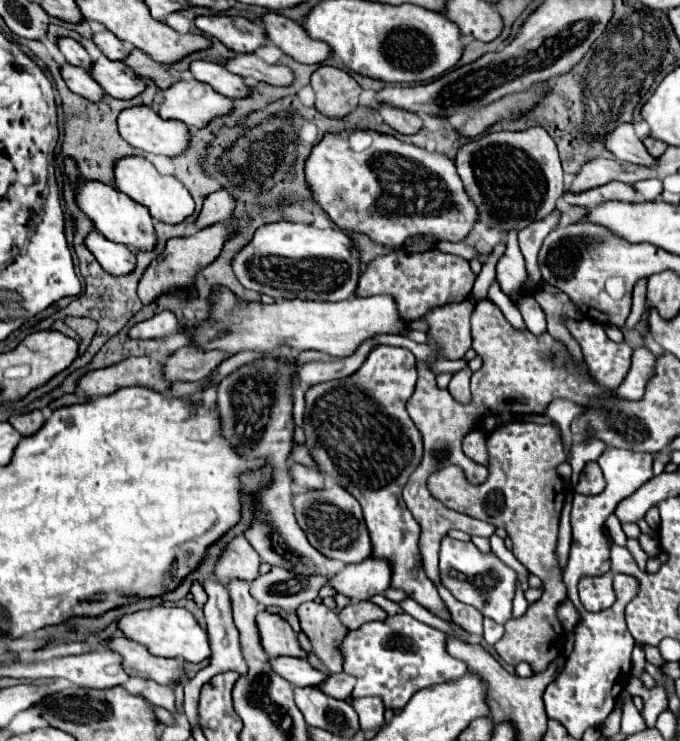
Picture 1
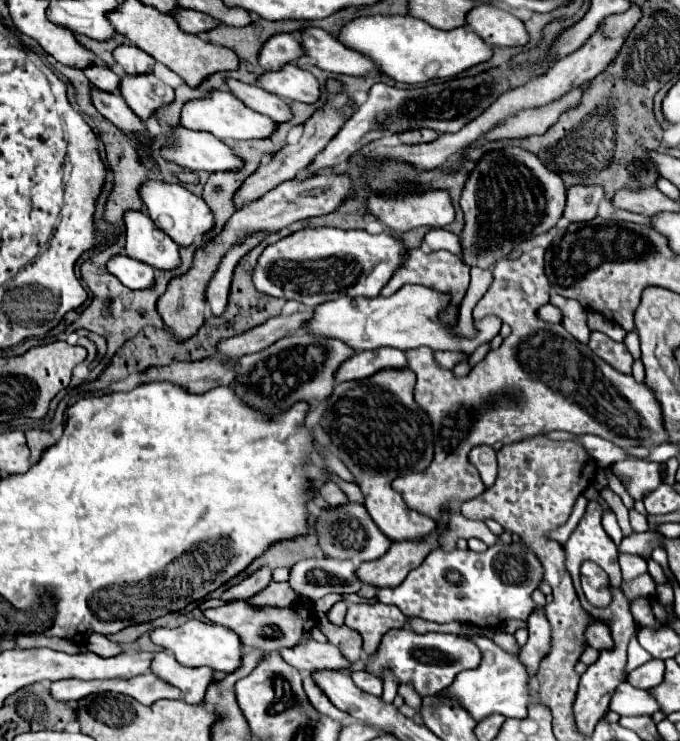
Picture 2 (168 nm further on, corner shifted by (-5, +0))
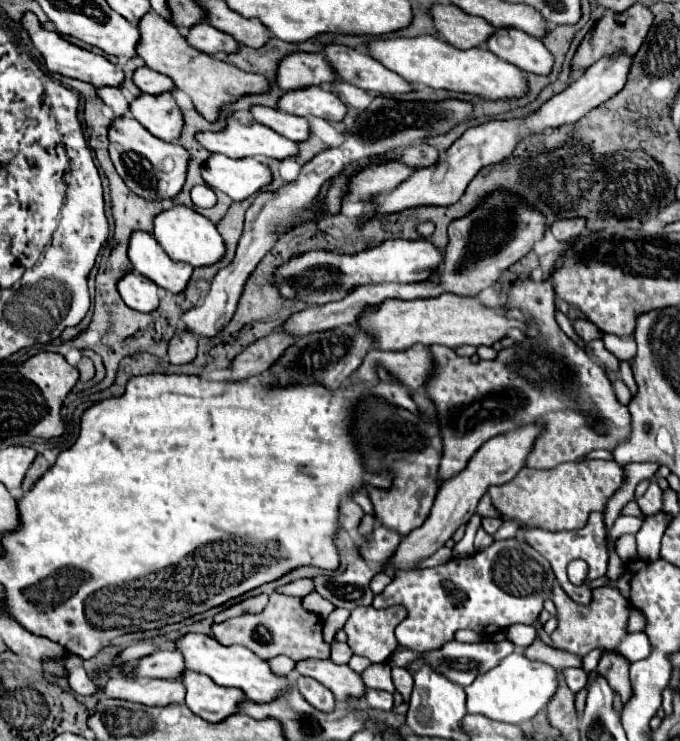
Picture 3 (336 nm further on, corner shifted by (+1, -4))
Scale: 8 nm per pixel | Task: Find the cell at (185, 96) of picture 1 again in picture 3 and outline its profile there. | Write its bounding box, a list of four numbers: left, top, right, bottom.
[196,117,298,159]

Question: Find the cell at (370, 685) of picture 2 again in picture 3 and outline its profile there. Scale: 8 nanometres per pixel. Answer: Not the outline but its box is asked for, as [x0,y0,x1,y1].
[364,689,394,711]

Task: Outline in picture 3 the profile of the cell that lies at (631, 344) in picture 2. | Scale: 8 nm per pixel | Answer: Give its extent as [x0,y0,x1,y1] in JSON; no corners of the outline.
[619,361,637,396]

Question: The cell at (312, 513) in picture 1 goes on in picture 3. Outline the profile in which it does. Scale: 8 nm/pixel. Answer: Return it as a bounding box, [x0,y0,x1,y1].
[360,525,402,563]

